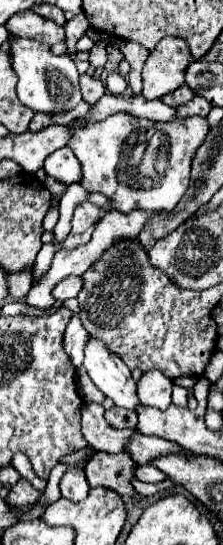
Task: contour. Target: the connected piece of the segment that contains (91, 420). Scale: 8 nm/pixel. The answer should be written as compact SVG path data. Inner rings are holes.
M86 403L83 406L83 420L81 420L81 432L85 434L87 442L95 450L103 452L123 452L129 438L137 432L133 428L113 428L104 418L105 409L98 403Z

